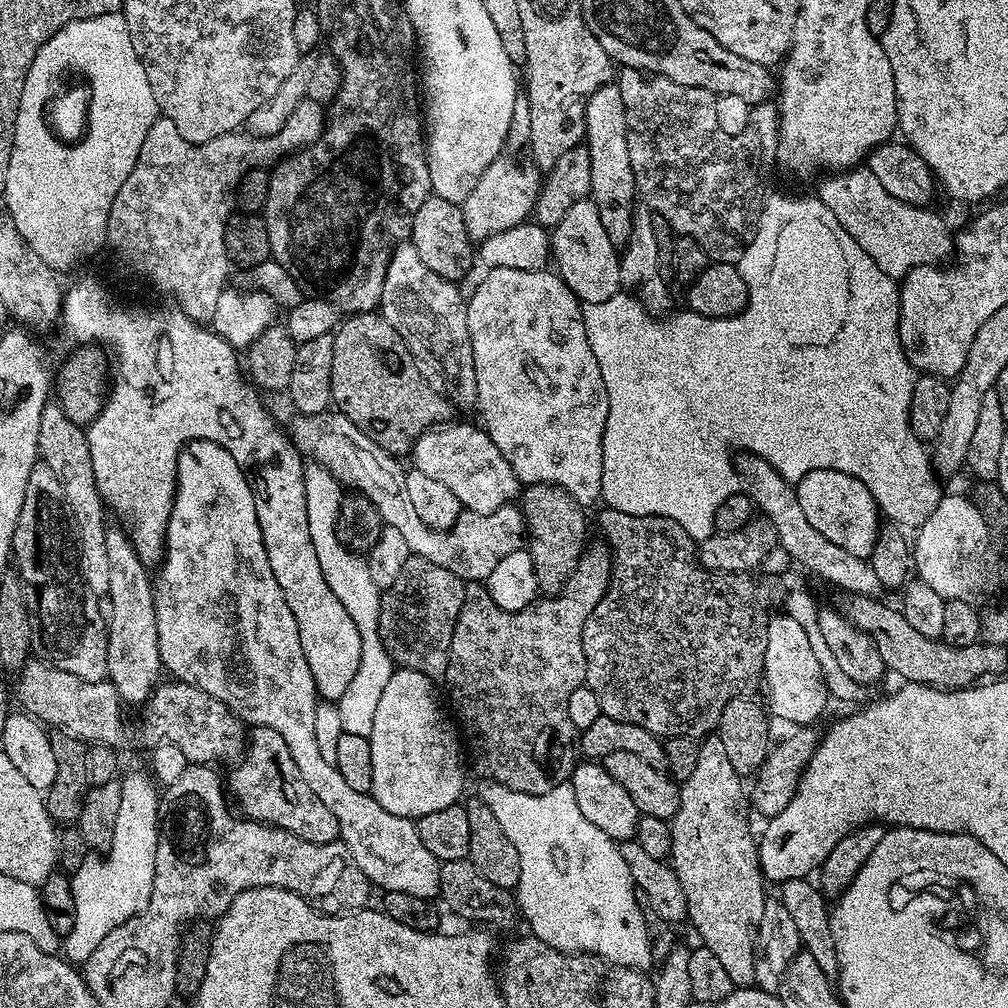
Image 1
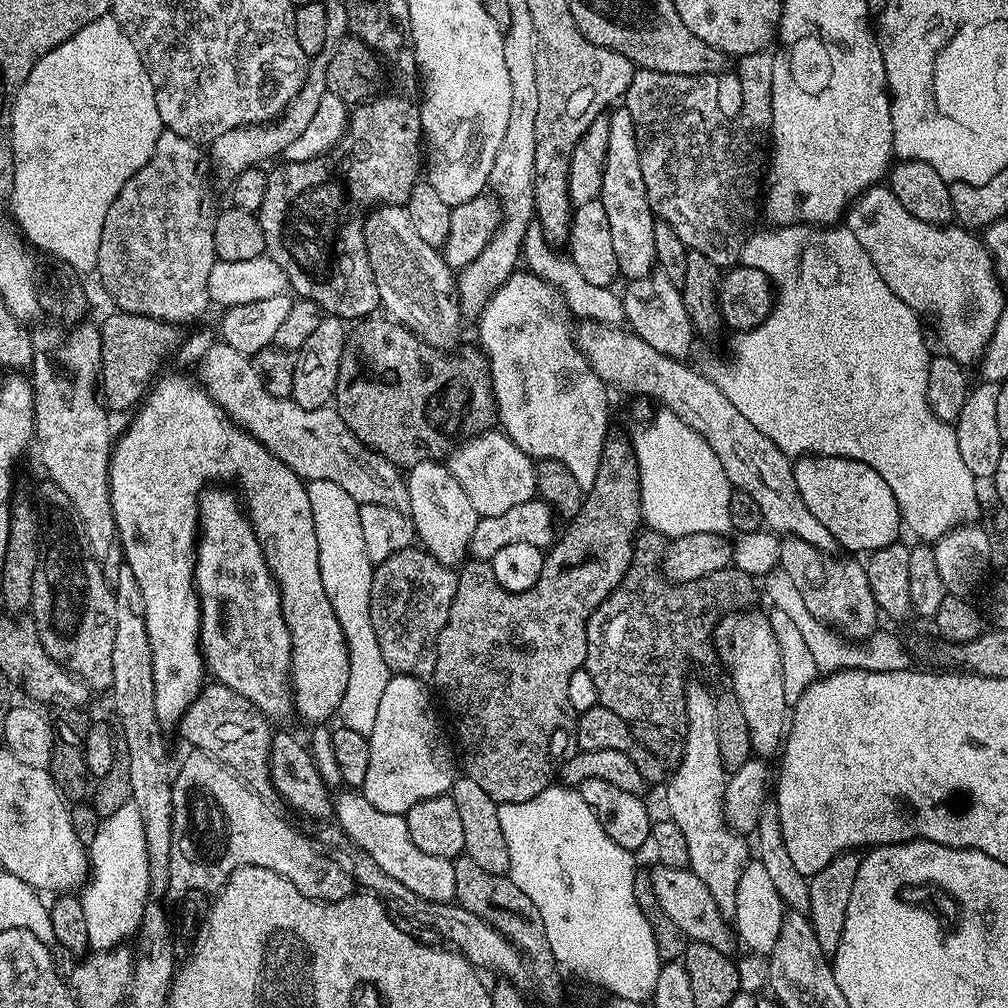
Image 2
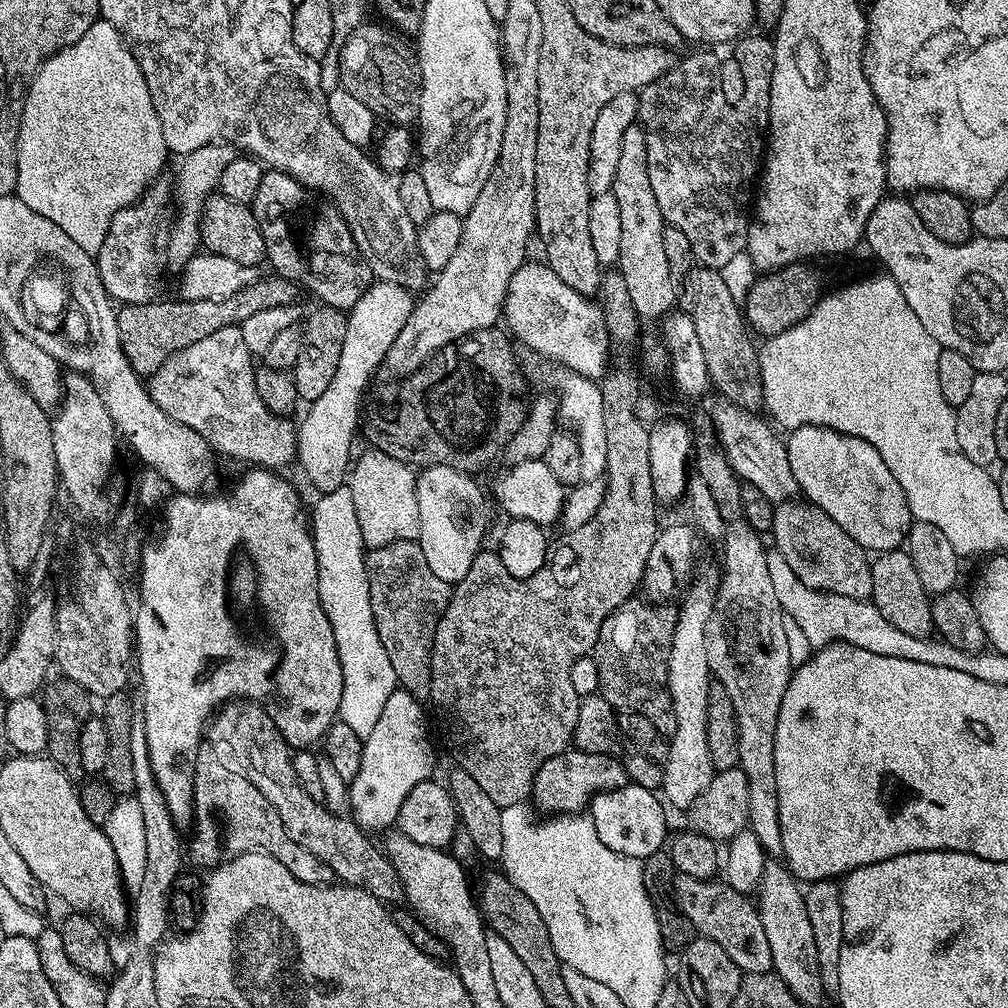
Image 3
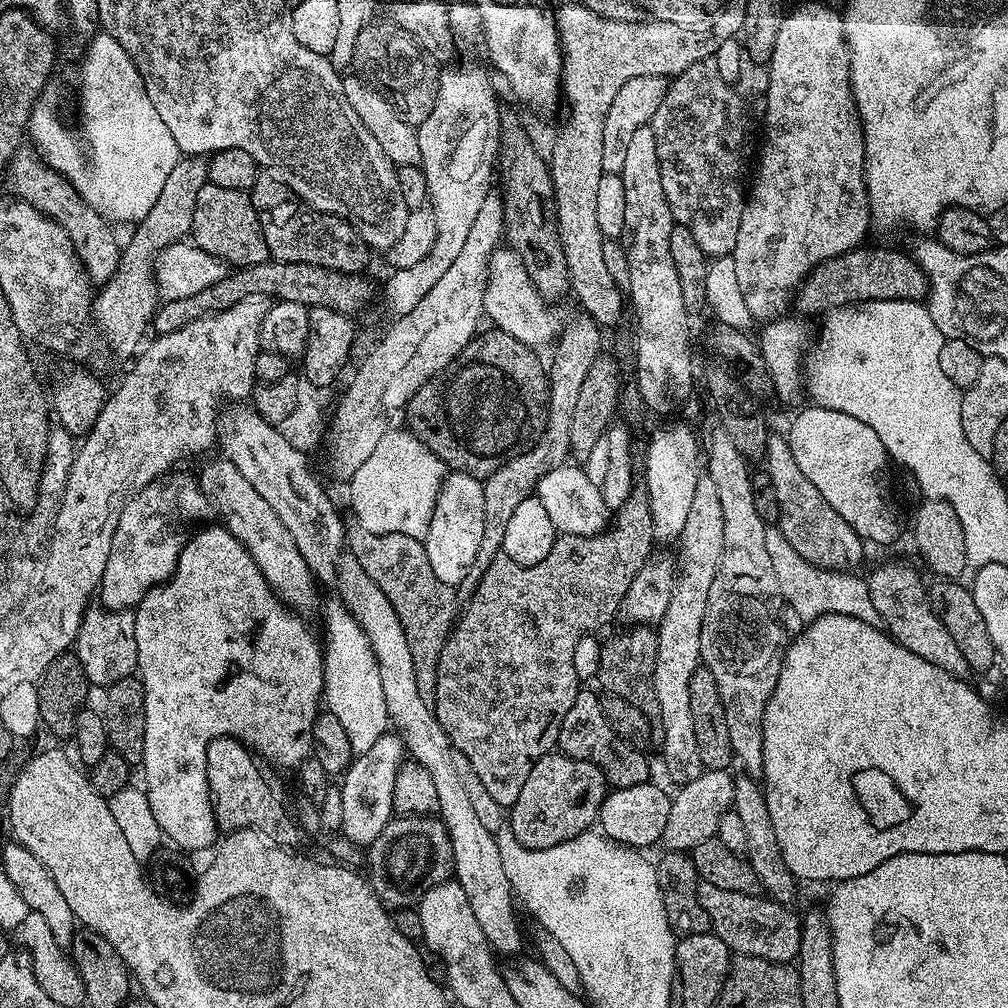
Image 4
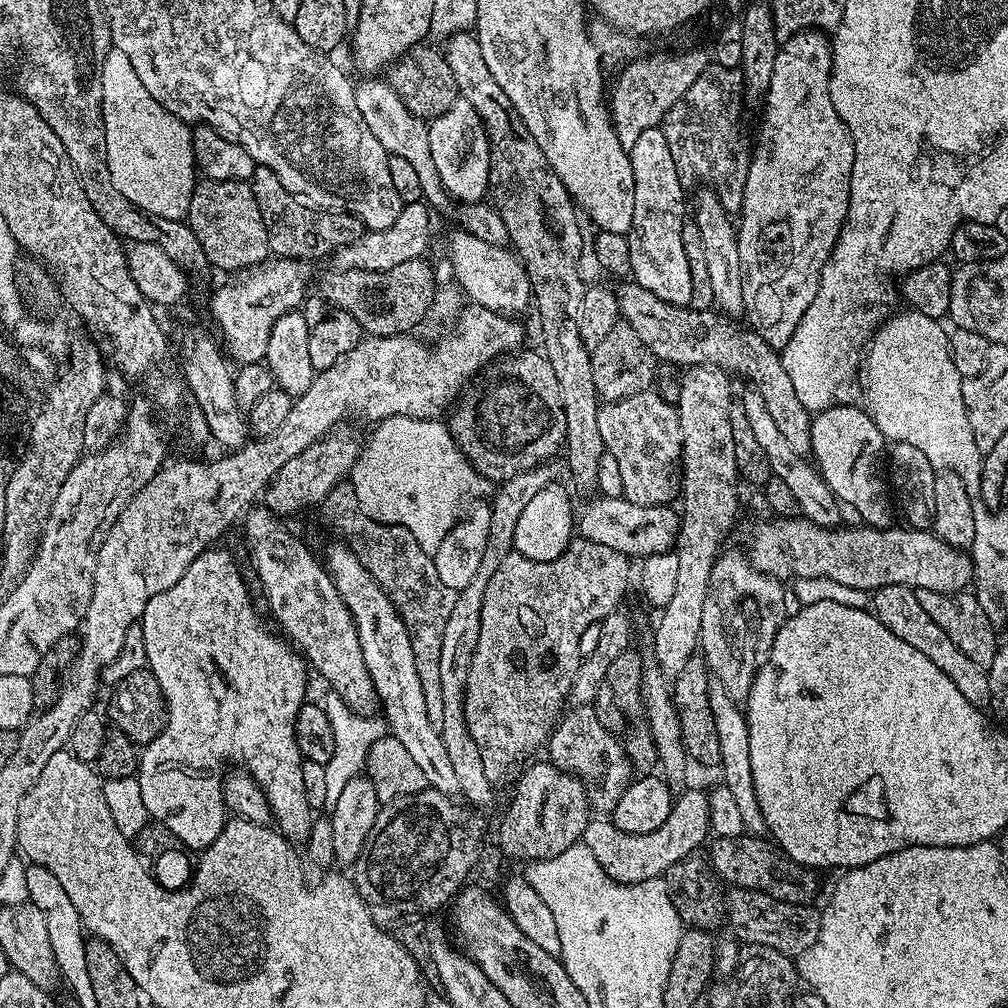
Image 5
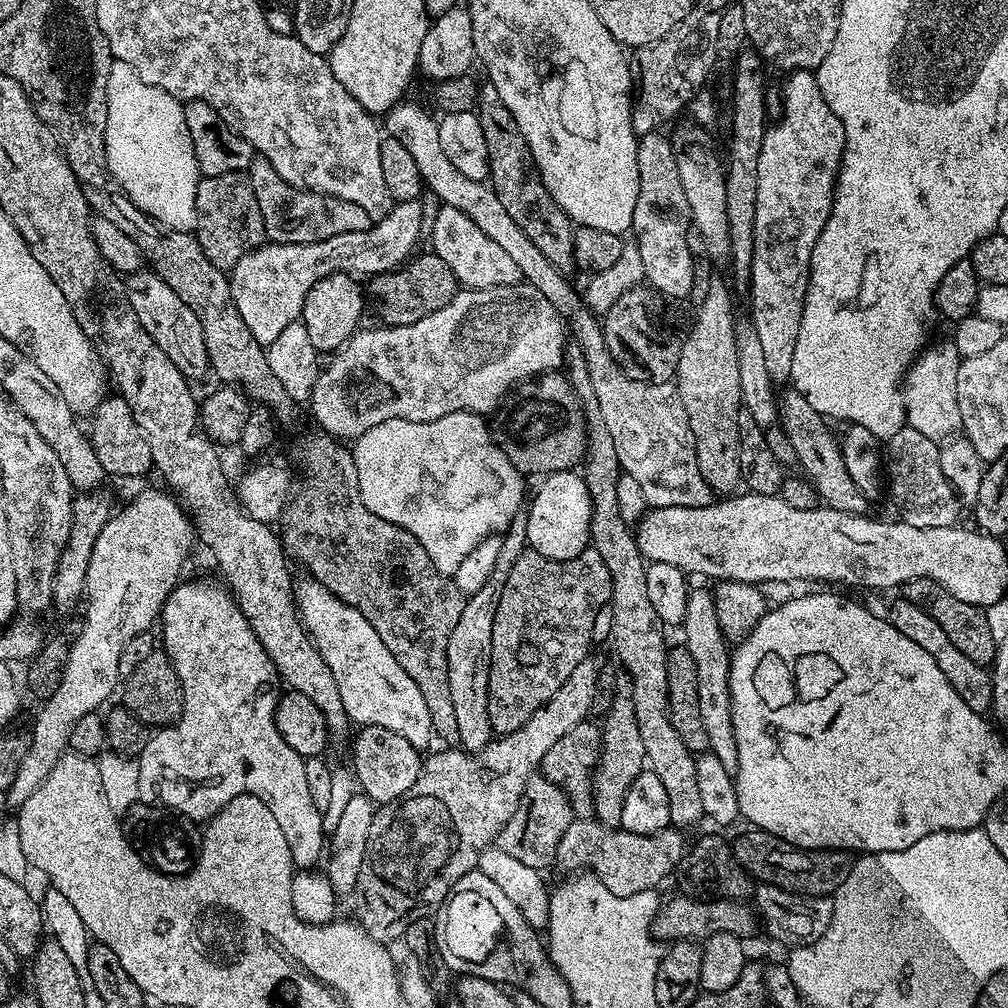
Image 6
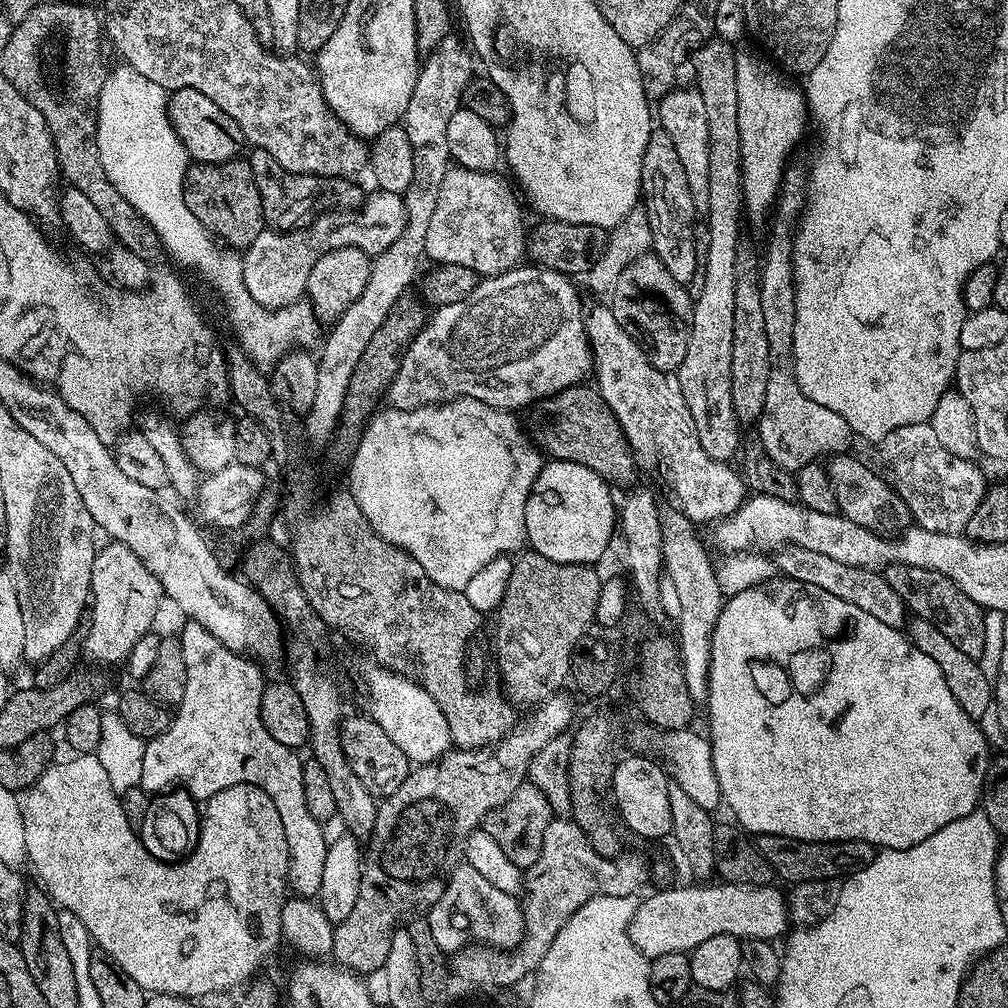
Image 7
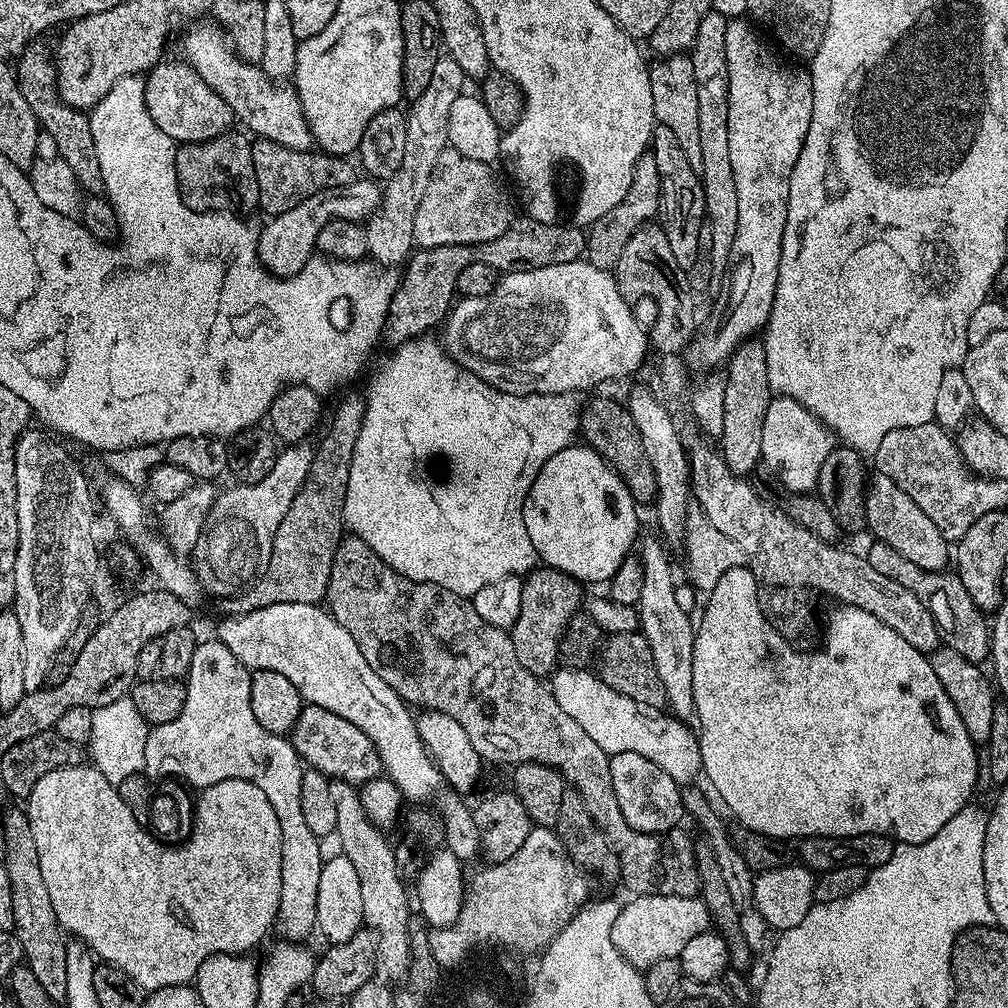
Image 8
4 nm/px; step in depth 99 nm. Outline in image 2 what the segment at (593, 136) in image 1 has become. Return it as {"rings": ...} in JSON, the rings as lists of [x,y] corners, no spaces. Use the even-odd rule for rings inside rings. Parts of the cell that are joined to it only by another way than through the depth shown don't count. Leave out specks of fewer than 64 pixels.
{"rings":[[[623,106],[613,107],[608,121],[610,142],[606,150],[606,170],[602,172],[602,190],[599,199],[602,207],[606,209],[606,218],[610,221],[610,238],[614,245],[614,255],[618,258],[620,276],[625,281],[637,280],[650,275],[657,267],[654,250],[654,226],[657,217],[650,206],[650,198],[646,198],[646,181],[642,178],[642,162],[638,158],[638,138],[634,130],[634,118],[630,118],[630,110]]]}

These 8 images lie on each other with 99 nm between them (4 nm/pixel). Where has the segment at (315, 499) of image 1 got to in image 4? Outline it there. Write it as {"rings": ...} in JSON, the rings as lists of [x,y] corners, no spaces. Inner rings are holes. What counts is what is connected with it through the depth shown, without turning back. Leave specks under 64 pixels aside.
{"rings":[[[332,598],[325,606],[324,626],[328,630],[328,640],[326,636],[322,704],[326,711],[338,718],[338,722],[342,722],[353,753],[361,756],[390,728],[386,694],[382,694],[382,674],[378,674],[378,658],[374,658],[370,638],[366,638],[362,626],[358,626],[350,610],[339,599]]]}

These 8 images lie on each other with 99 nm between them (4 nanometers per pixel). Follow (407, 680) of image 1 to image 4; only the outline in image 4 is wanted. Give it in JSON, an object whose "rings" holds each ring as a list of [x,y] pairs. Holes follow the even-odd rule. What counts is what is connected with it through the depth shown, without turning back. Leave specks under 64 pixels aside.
{"rings":[[[385,734],[378,738],[378,742],[374,742],[366,754],[353,759],[352,765],[338,784],[342,794],[342,826],[339,831],[343,839],[357,846],[367,846],[374,842],[374,838],[378,838],[378,834],[382,834],[394,815],[394,778],[405,760],[404,742],[396,734]]]}

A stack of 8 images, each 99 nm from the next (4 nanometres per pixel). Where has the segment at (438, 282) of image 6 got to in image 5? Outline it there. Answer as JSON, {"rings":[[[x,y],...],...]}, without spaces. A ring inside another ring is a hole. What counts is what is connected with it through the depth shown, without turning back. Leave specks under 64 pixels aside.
{"rings":[[[427,259],[402,262],[385,272],[366,270],[331,270],[320,280],[318,295],[330,306],[340,308],[358,322],[358,326],[370,336],[403,336],[434,308],[438,291],[436,276]]]}

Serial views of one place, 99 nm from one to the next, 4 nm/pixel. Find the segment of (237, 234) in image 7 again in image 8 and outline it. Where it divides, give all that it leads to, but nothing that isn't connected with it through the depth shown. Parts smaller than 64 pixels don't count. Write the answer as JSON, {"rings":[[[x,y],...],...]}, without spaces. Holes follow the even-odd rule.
{"rings":[[[229,130],[218,138],[210,138],[206,142],[194,142],[193,144],[181,144],[176,149],[176,181],[180,187],[180,196],[184,203],[188,204],[196,212],[234,212],[237,214],[248,214],[244,212],[256,212],[260,199],[258,198],[258,178],[254,178],[254,154],[252,153],[252,140],[243,131]]]}

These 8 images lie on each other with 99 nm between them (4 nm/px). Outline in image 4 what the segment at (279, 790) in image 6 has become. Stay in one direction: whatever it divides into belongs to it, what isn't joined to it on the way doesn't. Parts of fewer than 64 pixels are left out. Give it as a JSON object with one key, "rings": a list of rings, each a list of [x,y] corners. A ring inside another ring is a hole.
{"rings":[[[223,526],[204,528],[200,533],[189,539],[184,545],[182,554],[178,558],[178,566],[171,580],[152,588],[140,599],[135,609],[134,638],[138,638],[138,679],[144,686],[144,771],[143,783],[146,785],[150,810],[154,810],[154,818],[158,818],[158,826],[165,837],[168,836],[180,848],[188,852],[200,852],[203,848],[211,849],[218,840],[218,827],[215,810],[213,808],[210,786],[206,782],[208,767],[208,747],[214,738],[232,736],[241,744],[247,746],[257,757],[269,760],[280,768],[299,769],[300,763],[312,756],[312,727],[316,715],[322,711],[322,697],[324,695],[324,648],[322,640],[308,629],[303,615],[289,609],[288,605],[272,591],[266,582],[262,570],[250,558],[246,546],[234,538]]]}

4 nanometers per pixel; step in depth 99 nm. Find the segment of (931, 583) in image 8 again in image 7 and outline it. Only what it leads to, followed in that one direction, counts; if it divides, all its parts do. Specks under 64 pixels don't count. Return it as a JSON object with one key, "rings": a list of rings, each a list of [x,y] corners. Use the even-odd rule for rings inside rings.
{"rings":[[[892,564],[883,569],[883,576],[890,586],[894,586],[894,594],[902,598],[905,608],[909,613],[915,614],[921,620],[934,622],[962,654],[970,654],[970,658],[980,660],[982,650],[986,646],[986,622],[984,621],[985,609],[980,608],[950,578],[938,574],[934,570],[926,570],[922,566],[906,566],[905,564]]]}

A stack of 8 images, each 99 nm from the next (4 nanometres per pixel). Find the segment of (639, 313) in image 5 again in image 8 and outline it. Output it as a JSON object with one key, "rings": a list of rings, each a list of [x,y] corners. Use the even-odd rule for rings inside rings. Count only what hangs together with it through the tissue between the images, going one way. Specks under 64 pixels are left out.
{"rings":[[[879,474],[873,476],[864,494],[864,523],[867,531],[872,531],[879,543],[894,546],[894,550],[910,558],[914,566],[922,566],[922,570],[931,572],[945,571],[950,564],[950,542],[942,530],[938,530],[938,526],[934,526],[934,522],[930,522],[922,510],[918,510],[914,498],[910,498],[910,494],[906,494],[906,490],[899,488],[891,478]]]}

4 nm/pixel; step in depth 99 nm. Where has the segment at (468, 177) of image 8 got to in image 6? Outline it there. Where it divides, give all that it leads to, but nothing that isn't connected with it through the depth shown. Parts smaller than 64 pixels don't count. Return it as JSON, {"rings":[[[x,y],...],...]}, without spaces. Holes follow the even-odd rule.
{"rings":[[[447,206],[437,207],[436,217],[430,225],[432,232],[431,251],[436,253],[450,270],[454,270],[457,280],[464,288],[497,288],[507,284],[521,283],[522,277],[517,263],[506,254],[498,243],[486,238],[478,226],[474,226],[472,219],[462,210]]]}

